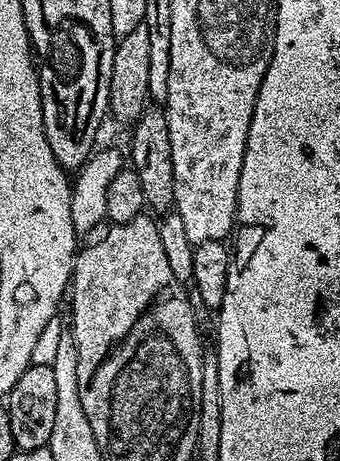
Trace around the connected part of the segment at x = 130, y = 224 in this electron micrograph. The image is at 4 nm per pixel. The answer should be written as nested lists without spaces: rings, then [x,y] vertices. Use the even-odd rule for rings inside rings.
[[[144,213],[124,223],[111,223],[100,239],[93,240],[88,247],[78,248],[75,268],[71,270],[69,293],[77,293],[77,289],[91,289],[91,295],[85,295],[85,299],[91,297],[91,301],[97,303],[91,307],[93,317],[79,323],[79,333],[69,331],[77,349],[79,369],[89,371],[93,368],[102,358],[107,344],[127,330],[131,319],[140,319],[146,313],[148,299],[168,275],[169,260],[161,243],[159,223],[150,217],[150,214]]]

